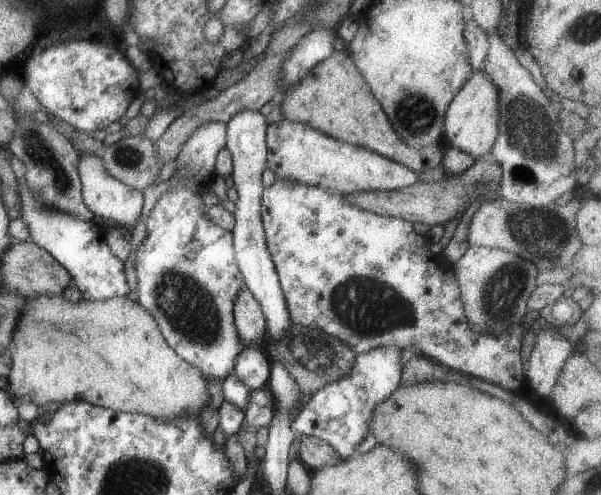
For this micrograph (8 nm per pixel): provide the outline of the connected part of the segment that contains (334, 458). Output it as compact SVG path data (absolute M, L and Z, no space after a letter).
M306 435L302 438L302 445L297 458L310 472L344 462L338 453L335 454L335 448L329 442Z

